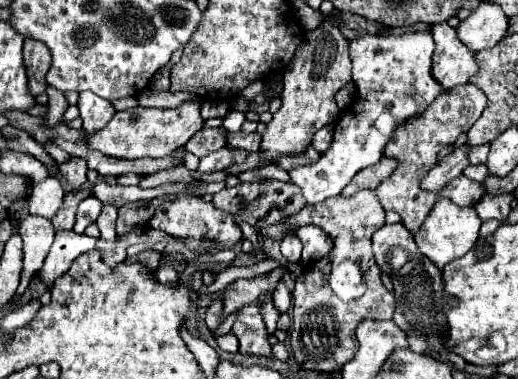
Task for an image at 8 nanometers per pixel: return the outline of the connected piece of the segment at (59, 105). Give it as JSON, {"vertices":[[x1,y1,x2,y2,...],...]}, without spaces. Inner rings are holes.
{"vertices":[[51,85,47,87,47,95,49,95,49,113,45,117,49,117,49,121,61,121,61,115,65,113,65,109,69,107,65,95,57,89,53,89]]}

